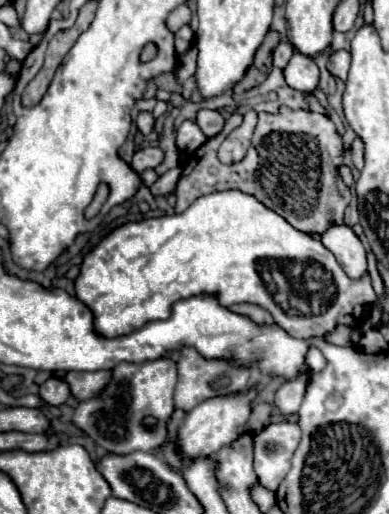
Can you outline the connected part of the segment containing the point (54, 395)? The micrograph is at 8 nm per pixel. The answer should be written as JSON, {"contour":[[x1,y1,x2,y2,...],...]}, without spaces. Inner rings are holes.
{"contour":[[49,378,39,386,39,396,51,406,61,406,69,398,69,388,61,378]]}

